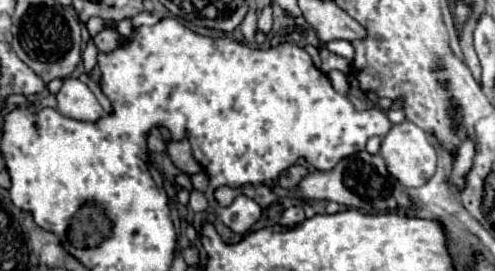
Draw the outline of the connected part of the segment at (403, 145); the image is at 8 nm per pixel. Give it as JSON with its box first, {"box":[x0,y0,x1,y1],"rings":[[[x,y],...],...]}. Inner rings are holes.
{"box":[381,119,437,187],"rings":[[[409,119],[401,121],[399,125],[393,125],[391,131],[381,141],[381,155],[387,163],[389,173],[403,185],[403,187],[419,187],[425,185],[437,171],[437,153],[435,147],[429,143],[427,133],[411,123]]]}

